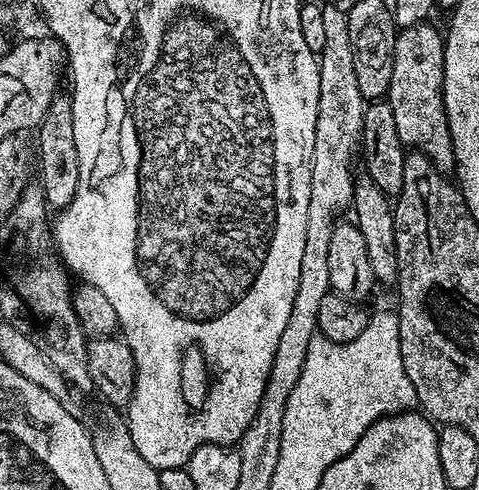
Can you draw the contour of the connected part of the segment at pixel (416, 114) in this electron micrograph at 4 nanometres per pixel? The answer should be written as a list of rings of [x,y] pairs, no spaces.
[[[432,23],[406,27],[397,32],[394,43],[394,75],[390,75],[390,87],[386,99],[390,103],[390,111],[394,111],[398,139],[402,139],[405,150],[426,155],[434,163],[434,167],[438,167],[441,173],[448,175],[455,170],[456,160],[444,102],[444,38],[445,34],[441,30],[439,33]]]

